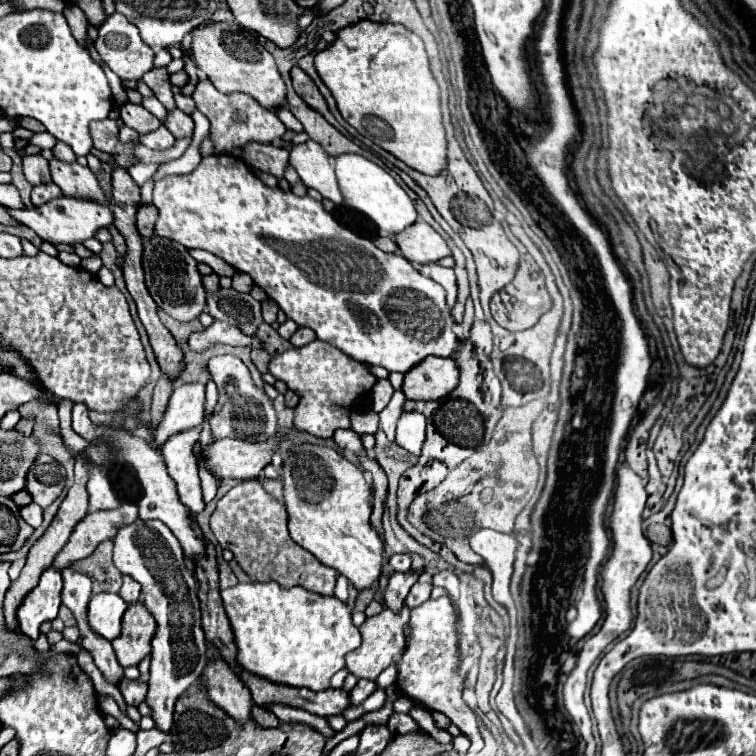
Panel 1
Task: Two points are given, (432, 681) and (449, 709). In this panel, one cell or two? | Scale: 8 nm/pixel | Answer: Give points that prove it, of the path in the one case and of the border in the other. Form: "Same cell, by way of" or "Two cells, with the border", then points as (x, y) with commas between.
Same cell, by way of (445, 679), (446, 705)

